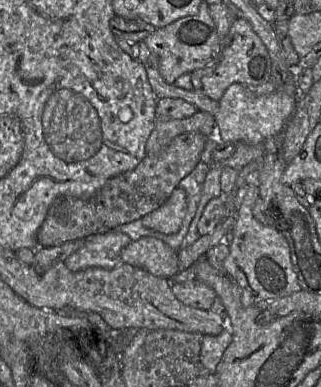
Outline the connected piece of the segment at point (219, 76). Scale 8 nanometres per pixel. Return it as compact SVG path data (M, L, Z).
M236 18L228 34L222 40L217 67L212 74L202 78L202 90L209 98L219 101L231 84L261 85L270 80L271 72L271 59L264 43L248 21L243 18Z

